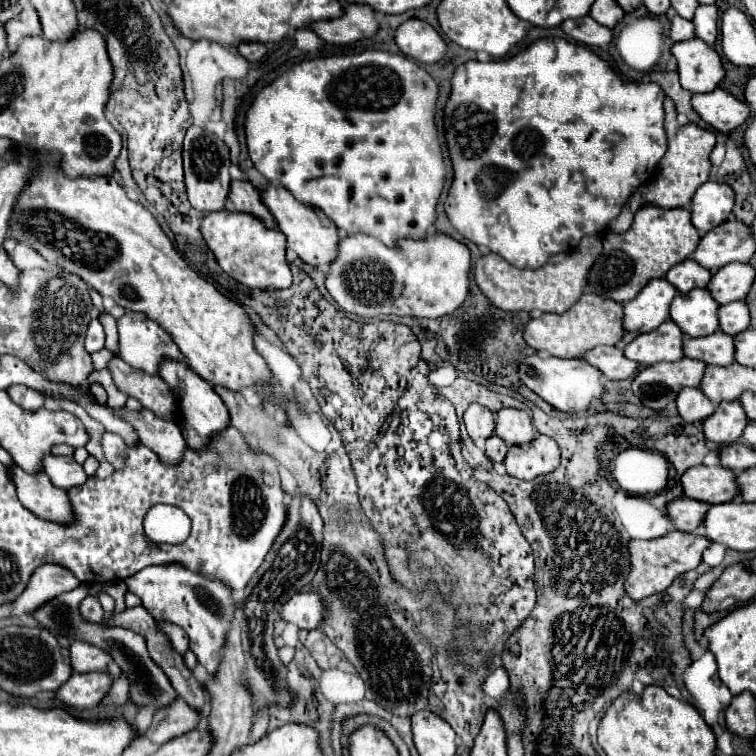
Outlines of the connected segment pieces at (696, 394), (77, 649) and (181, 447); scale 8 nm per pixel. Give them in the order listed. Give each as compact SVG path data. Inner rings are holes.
M687 387L679 391L677 411L687 423L693 423L693 421L703 421L711 413L715 413L715 405L707 401L707 397L699 387Z
M73 641L71 647L71 667L75 673L107 673L111 679L119 679L119 667L103 649L95 649L93 645Z
M125 409L115 411L125 417L135 429L145 447L149 447L161 463L177 465L185 455L185 439L181 435L179 425L163 425L163 421L155 421L153 413L143 409L141 415L129 415Z

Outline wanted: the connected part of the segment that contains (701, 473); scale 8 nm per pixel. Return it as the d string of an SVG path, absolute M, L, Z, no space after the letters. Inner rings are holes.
M697 465L681 475L683 497L701 503L727 503L737 497L735 473L725 467Z

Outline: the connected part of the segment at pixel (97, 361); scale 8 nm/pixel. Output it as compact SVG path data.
M103 347L101 351L95 351L91 357L93 357L93 365L95 365L95 369L99 371L99 369L103 369L103 367L109 363L109 359L111 359L113 355L111 355L111 351L109 351L107 347Z

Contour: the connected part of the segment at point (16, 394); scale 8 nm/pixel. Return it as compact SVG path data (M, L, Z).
M25 385L7 387L7 395L11 397L13 403L17 403L19 407L23 407L27 411L35 411L35 409L43 407L43 401L45 401L45 393L43 391L37 391L37 389L25 387Z

